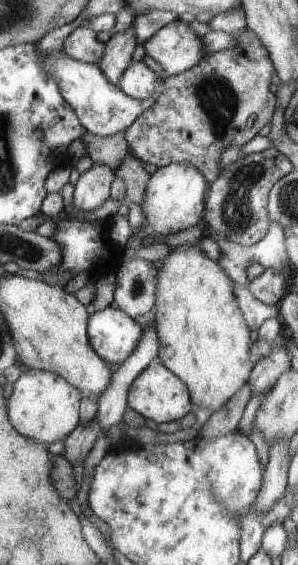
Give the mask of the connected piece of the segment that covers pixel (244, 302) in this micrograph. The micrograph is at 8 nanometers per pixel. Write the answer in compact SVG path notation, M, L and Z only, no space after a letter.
M234 283L233 290L236 297L235 303L242 311L244 320L250 330L259 329L268 318L279 316L279 306L277 304L261 303L246 285Z

